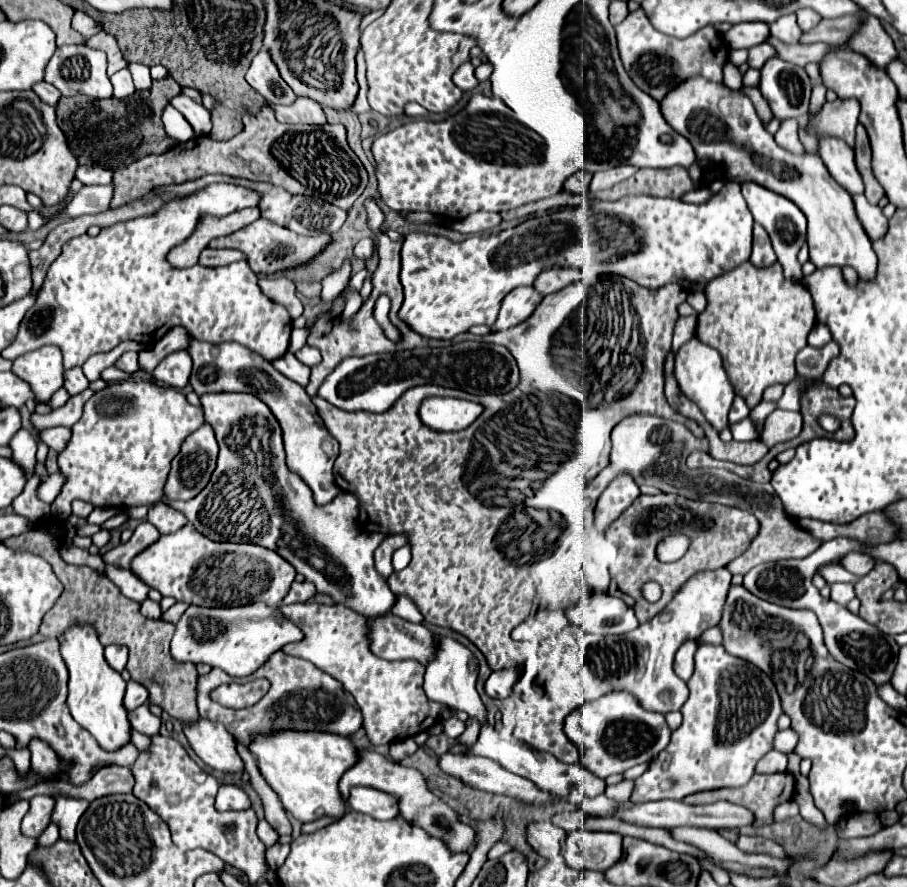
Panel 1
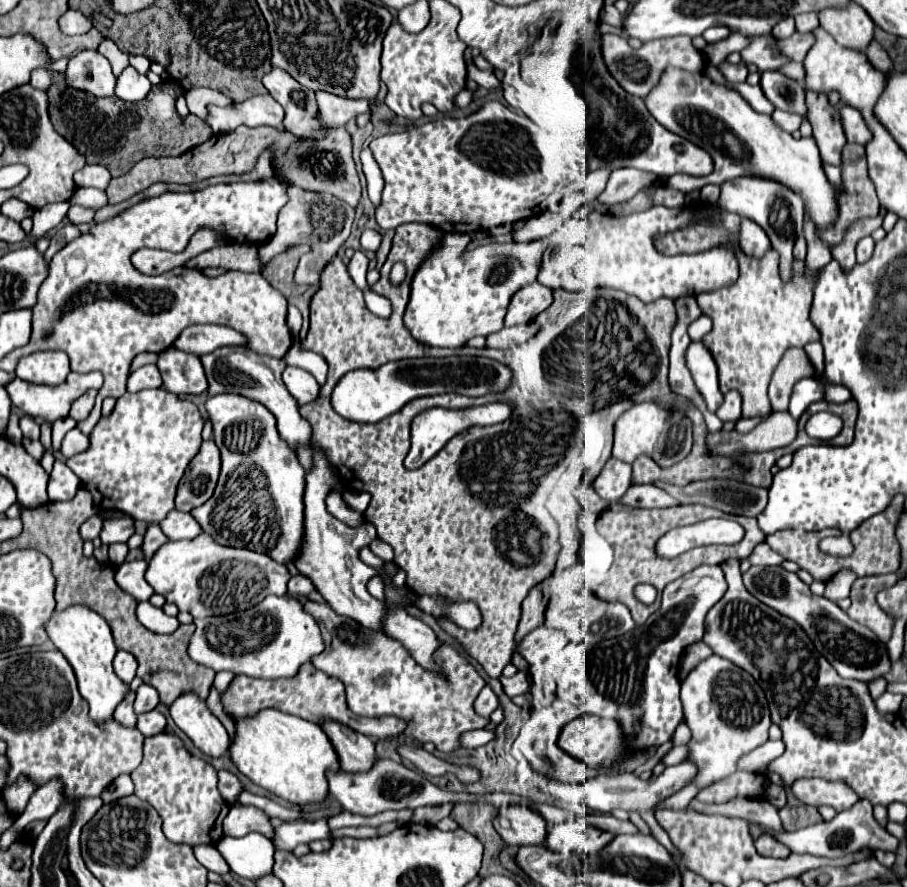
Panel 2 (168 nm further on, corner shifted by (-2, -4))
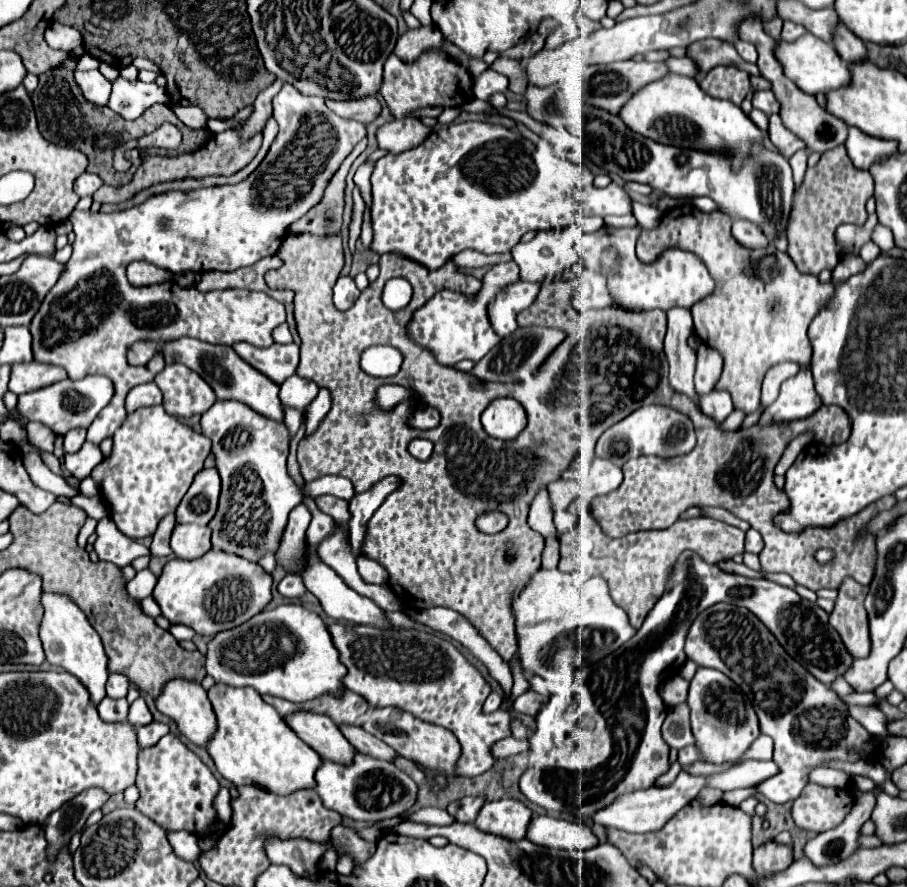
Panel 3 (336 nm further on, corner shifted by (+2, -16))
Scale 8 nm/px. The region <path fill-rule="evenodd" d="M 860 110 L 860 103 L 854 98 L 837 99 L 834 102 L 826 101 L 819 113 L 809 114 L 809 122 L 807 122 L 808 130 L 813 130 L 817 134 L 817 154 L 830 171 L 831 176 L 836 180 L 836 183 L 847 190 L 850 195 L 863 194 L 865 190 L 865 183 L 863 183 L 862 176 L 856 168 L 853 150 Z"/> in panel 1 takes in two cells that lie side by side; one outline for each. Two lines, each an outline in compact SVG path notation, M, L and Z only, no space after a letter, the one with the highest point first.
M854 98L826 101L819 113L809 114L807 128L820 136L842 139L843 142L854 147L860 110L860 103Z
M817 135L818 155L836 183L850 195L863 194L865 183L856 168L853 147L842 139Z

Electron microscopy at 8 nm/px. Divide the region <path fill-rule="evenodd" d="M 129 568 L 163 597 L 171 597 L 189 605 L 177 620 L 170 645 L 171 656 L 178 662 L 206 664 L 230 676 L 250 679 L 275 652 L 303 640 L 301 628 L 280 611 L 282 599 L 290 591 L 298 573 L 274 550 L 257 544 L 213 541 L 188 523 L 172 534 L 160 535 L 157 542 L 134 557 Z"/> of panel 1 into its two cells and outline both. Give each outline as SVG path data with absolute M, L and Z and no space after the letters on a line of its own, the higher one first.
M191 523L172 534L160 535L157 542L134 557L129 568L149 588L156 588L163 597L201 607L235 607L254 603L279 607L298 577L296 569L274 550L257 544L213 541L198 532Z
M263 603L235 607L201 607L189 605L177 620L170 652L178 662L206 664L233 677L252 678L275 652L303 640L301 628L283 615L279 607Z

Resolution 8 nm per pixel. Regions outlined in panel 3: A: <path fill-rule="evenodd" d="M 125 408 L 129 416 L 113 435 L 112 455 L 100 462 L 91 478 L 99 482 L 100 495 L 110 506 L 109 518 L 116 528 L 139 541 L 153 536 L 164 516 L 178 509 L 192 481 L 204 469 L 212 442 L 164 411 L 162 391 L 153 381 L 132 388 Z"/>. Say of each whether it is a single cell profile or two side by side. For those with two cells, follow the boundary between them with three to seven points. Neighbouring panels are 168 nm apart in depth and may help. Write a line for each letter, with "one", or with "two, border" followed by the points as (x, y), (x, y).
A: two, border (162, 405), (140, 407), (136, 411), (129, 413)

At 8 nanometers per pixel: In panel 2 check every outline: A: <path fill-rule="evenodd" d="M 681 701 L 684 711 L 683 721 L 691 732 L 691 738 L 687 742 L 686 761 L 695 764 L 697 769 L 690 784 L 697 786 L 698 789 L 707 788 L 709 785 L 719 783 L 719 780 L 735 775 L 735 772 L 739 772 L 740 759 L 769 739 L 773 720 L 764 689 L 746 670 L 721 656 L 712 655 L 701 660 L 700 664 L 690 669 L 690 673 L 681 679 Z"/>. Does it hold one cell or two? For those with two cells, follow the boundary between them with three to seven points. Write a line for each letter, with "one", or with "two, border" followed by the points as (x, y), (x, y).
A: one

